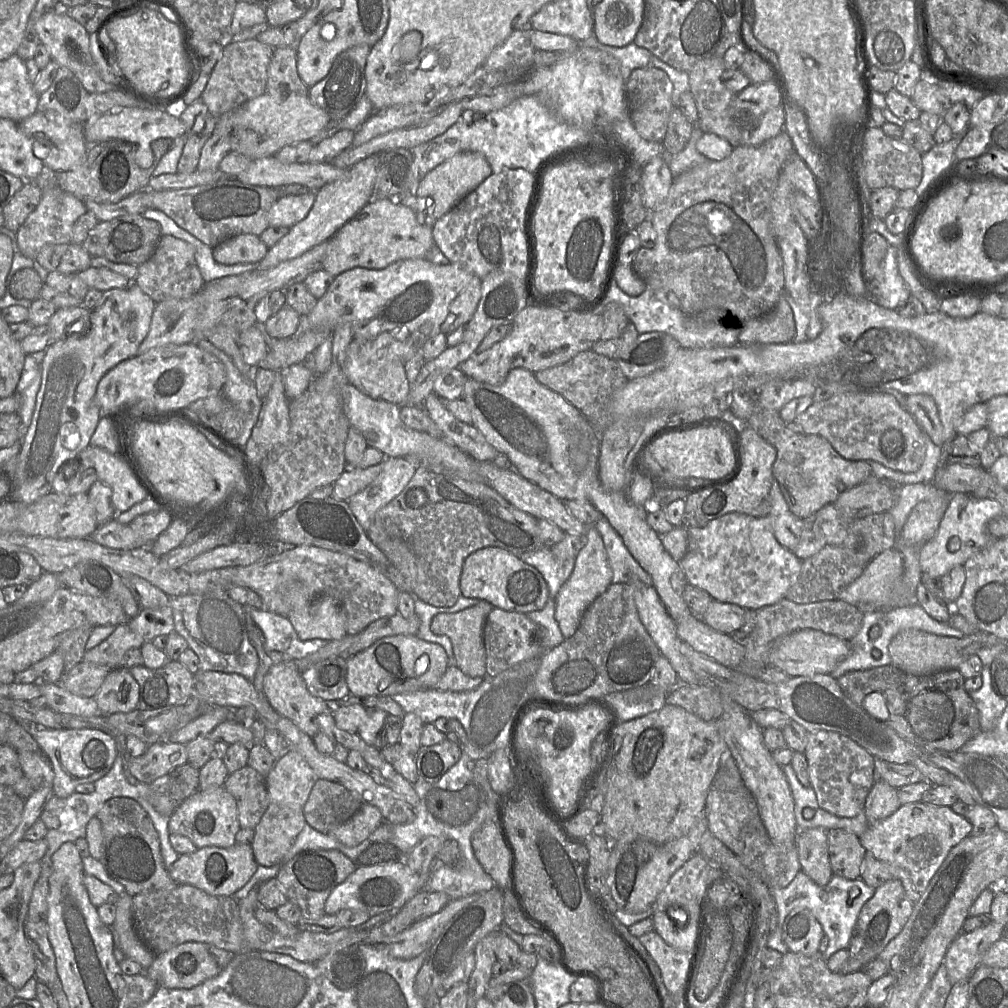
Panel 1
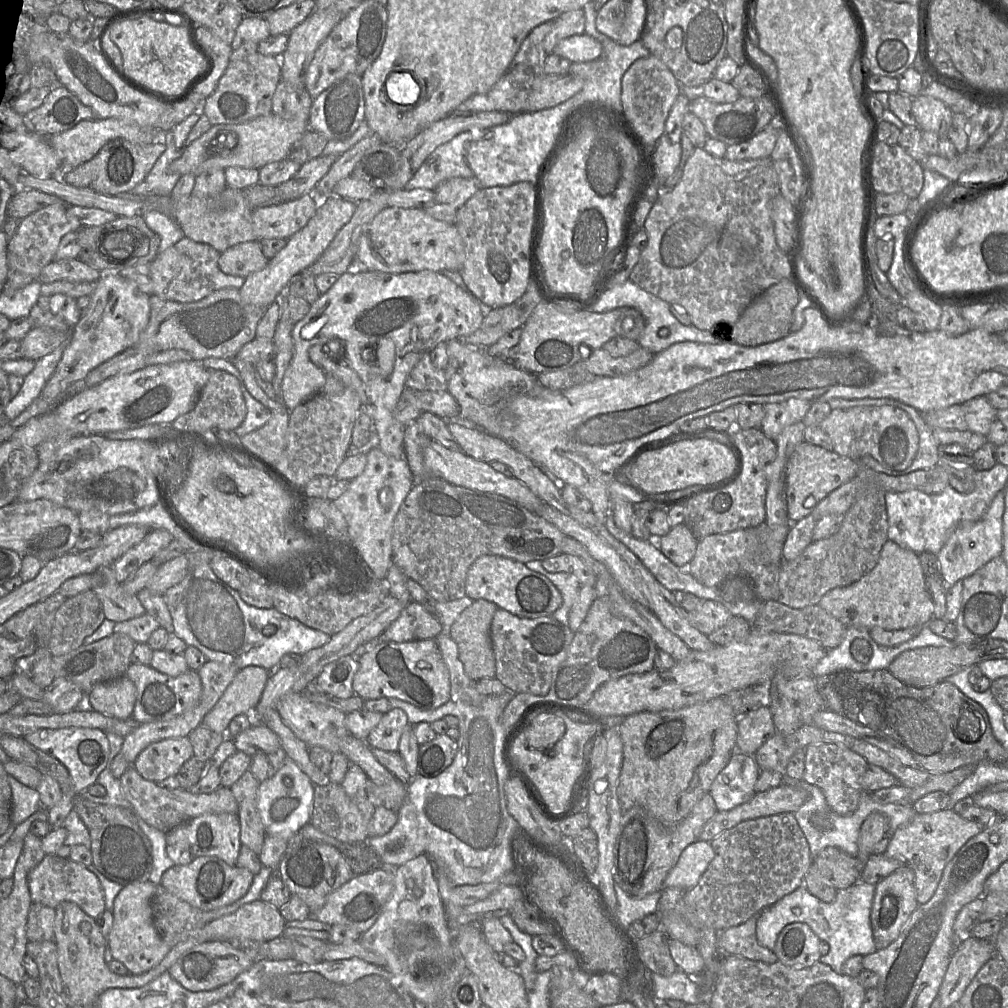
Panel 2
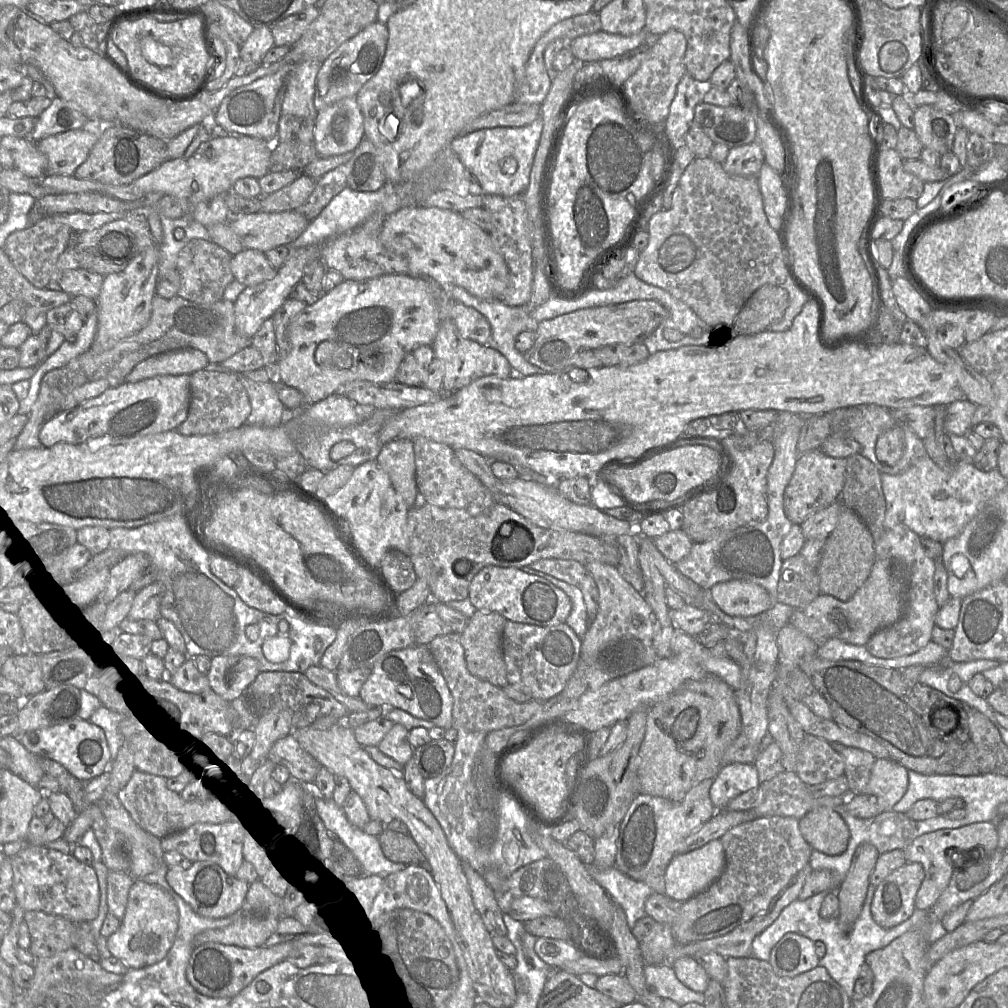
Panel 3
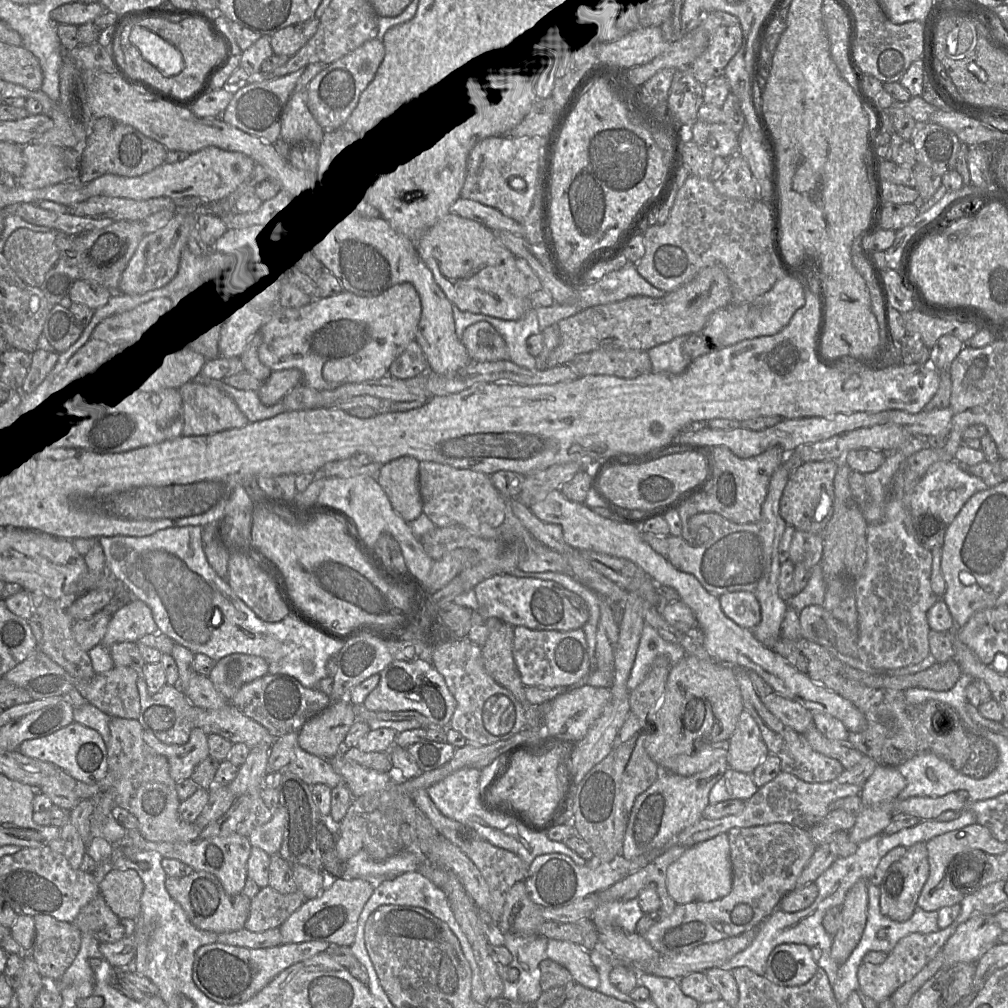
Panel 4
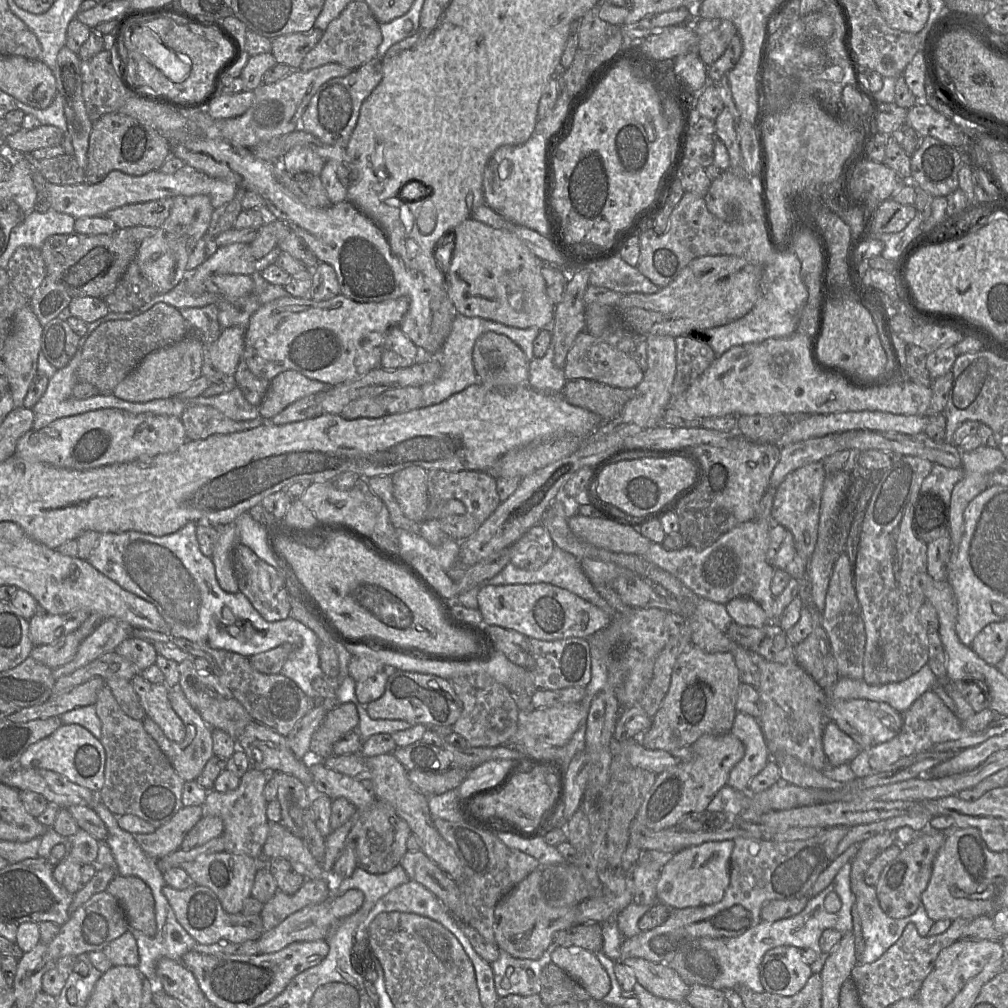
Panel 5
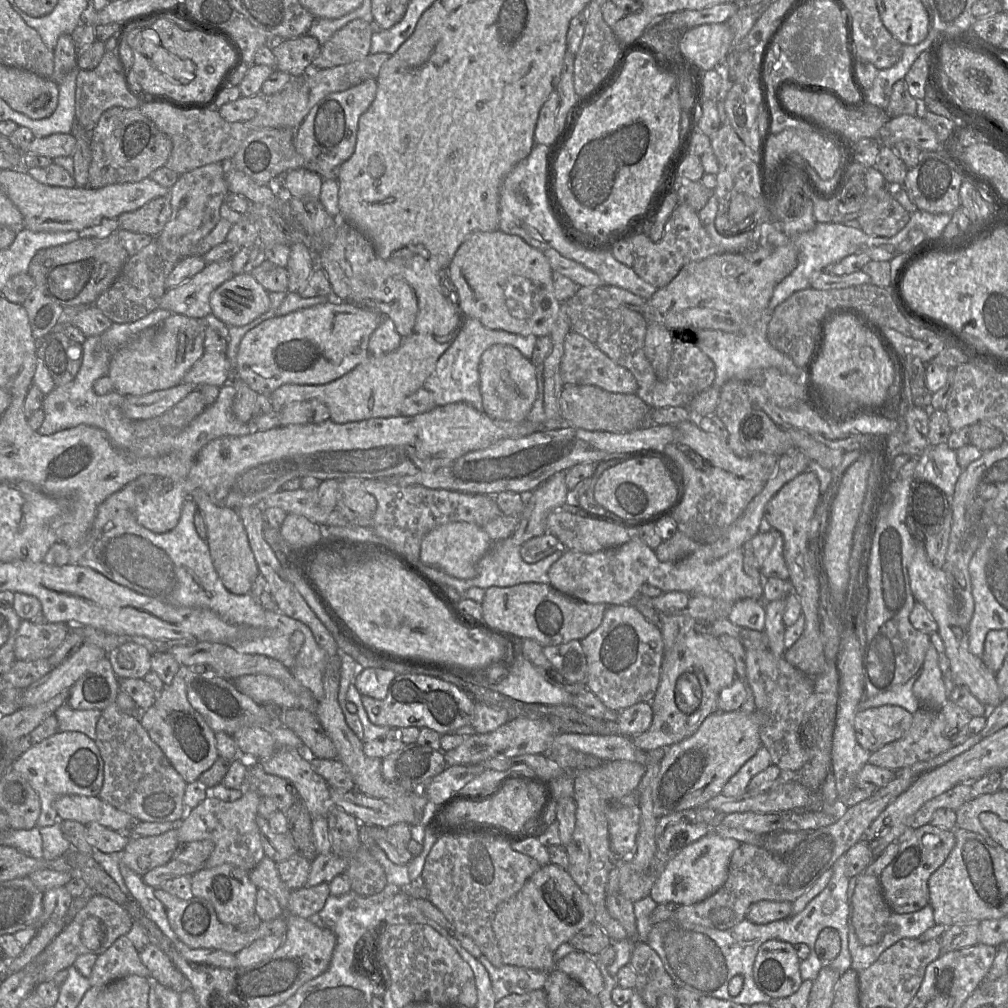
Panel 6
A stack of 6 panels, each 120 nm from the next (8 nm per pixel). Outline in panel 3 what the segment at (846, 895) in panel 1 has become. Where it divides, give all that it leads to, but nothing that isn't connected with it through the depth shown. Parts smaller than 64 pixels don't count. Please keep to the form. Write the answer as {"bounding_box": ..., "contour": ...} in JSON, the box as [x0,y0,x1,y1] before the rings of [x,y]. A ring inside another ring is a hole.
{"bounding_box":[752,884,928,1000],"contour":[[[870,884],[861,913],[849,931],[842,930],[838,918],[825,919],[820,915],[822,902],[831,890],[825,890],[806,900],[796,899],[783,909],[778,918],[768,928],[755,937],[752,942],[752,957],[769,961],[772,948],[787,933],[797,933],[814,942],[822,941],[826,945],[826,954],[820,959],[819,966],[827,969],[830,976],[846,991],[852,1000],[858,999],[855,996],[854,987],[856,980],[860,977],[859,972],[865,962],[865,957],[872,951],[886,947],[904,933],[914,928],[922,928],[928,919],[927,911],[916,908],[911,917],[905,922],[890,929],[881,927],[874,921],[871,913],[875,891],[876,887]]]}

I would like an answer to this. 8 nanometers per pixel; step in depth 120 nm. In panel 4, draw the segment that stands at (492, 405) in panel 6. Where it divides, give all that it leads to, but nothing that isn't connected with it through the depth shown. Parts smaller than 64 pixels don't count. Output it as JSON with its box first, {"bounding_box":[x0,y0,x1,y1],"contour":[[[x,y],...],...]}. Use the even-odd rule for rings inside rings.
{"bounding_box":[461,321,509,362],"contour":[[[479,321],[468,326],[461,340],[472,362],[509,360],[509,352],[505,340],[486,321]]]}

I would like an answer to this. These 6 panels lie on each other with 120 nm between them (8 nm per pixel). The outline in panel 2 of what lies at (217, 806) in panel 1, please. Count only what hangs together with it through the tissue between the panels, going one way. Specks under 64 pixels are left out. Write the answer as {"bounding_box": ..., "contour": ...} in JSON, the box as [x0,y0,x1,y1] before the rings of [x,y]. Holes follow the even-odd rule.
{"bounding_box":[166,813,241,866],"contour":[[[210,813],[186,821],[166,833],[167,845],[186,848],[193,858],[200,856],[217,857],[230,866],[235,866],[241,848],[241,825],[238,814]]]}

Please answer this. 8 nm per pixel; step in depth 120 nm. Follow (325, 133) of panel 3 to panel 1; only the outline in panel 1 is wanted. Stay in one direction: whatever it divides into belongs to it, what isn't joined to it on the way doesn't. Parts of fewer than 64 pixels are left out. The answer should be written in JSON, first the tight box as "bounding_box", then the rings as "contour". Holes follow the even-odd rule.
{"bounding_box":[309,44,371,120],"contour":[[[363,44],[340,53],[334,60],[327,76],[309,88],[309,98],[325,111],[330,120],[342,119],[349,115],[366,94],[366,63],[371,47]]]}

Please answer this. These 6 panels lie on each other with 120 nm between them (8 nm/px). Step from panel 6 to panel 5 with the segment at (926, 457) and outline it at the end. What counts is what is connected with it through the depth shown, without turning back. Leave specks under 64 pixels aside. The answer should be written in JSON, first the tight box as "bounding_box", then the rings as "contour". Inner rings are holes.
{"bounding_box":[920,464,963,508],"contour":[[[934,464],[931,473],[923,481],[920,491],[939,495],[949,508],[952,491],[963,477],[963,468],[948,468],[941,464]]]}

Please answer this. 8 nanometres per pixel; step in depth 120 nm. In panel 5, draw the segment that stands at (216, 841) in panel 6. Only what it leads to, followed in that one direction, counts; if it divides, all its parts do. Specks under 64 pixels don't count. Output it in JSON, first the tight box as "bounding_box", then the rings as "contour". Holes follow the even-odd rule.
{"bounding_box":[202,768,269,859],"contour":[[[250,768],[241,778],[238,787],[230,792],[208,791],[202,803],[203,816],[217,816],[223,822],[223,837],[226,852],[245,854],[258,859],[263,855],[263,845],[269,832],[266,817],[267,802],[263,795],[268,774]]]}

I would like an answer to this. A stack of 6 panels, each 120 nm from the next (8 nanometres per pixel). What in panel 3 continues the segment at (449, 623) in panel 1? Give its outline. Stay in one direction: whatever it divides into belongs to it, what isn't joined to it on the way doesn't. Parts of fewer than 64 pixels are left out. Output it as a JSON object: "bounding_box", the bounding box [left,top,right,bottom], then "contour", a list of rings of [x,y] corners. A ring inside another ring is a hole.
{"bounding_box":[459,610,508,687],"contour":[[[476,610],[468,618],[465,629],[459,634],[469,672],[473,676],[499,687],[508,684],[507,670],[501,648],[501,637],[505,623],[506,619],[497,612]]]}

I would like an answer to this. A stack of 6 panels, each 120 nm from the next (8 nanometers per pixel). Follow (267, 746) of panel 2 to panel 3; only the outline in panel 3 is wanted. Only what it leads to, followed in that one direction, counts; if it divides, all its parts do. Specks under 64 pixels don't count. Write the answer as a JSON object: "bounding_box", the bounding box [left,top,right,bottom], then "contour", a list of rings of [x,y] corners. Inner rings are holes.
{"bounding_box":[267,734,321,785],"contour":[[[292,734],[277,740],[267,758],[275,764],[284,765],[291,778],[303,785],[311,785],[321,768],[321,764],[301,747]]]}

